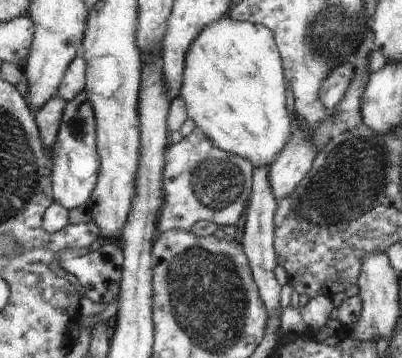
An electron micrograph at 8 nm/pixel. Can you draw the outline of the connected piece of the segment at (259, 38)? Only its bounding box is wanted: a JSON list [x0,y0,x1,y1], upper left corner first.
[181,16,296,168]

